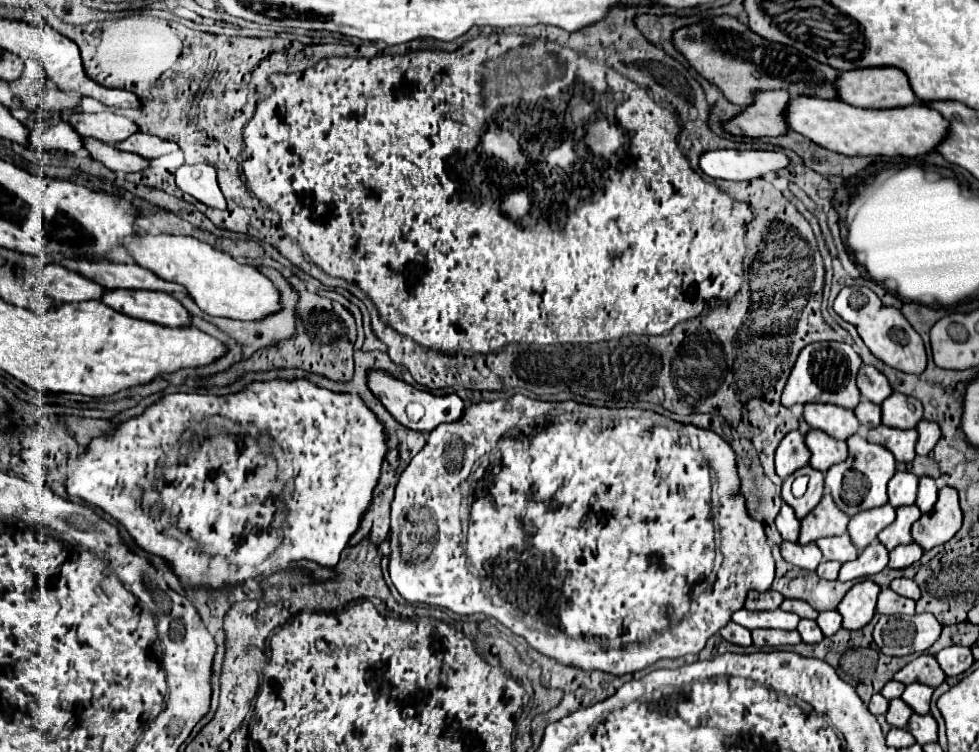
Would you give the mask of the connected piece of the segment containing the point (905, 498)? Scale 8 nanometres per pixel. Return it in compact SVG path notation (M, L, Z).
M897 471L895 477L889 481L889 505L893 505L895 509L903 507L903 505L913 505L917 499L917 485L919 485L919 477L907 471Z

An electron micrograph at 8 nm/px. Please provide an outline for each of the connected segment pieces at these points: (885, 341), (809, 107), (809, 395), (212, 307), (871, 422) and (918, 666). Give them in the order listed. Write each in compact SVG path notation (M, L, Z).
M845 287L837 299L833 309L851 325L855 325L859 337L863 343L869 347L869 351L887 363L893 369L899 369L903 373L913 373L921 375L927 367L927 357L925 357L925 347L921 335L911 327L911 323L903 317L903 313L895 307L887 307L881 303L881 299L869 289L869 287Z
M793 97L785 119L793 131L841 155L887 155L909 159L935 151L949 127L949 121L945 121L941 113L921 103L899 109L861 109L845 101L819 97Z
M811 343L799 353L797 363L783 389L781 403L785 407L791 407L795 403L831 403L845 409L855 409L857 401L861 401L861 391L855 383L861 363L861 357L847 343Z
M143 233L141 237L137 235L127 239L125 247L141 267L153 271L165 281L187 287L191 299L199 305L199 309L213 317L261 321L281 311L279 289L261 271L257 271L249 263L239 263L231 255L217 251L193 237Z
M861 401L859 407L855 409L855 415L861 421L861 425L867 427L867 429L873 429L873 427L881 425L881 407L877 407L869 401Z
M919 655L915 661L911 661L901 671L897 671L893 675L893 679L903 685L923 683L923 685L929 685L935 689L945 681L945 673L941 671L941 667L937 665L933 655Z

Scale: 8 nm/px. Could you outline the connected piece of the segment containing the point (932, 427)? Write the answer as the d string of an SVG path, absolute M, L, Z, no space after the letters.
M921 421L917 425L919 431L919 441L917 441L917 455L929 455L933 451L933 447L937 445L939 437L941 437L941 429L937 423L933 421Z

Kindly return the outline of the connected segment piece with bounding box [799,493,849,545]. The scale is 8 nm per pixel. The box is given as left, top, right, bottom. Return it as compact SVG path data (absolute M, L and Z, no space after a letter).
M825 493L817 509L813 509L813 513L809 513L809 517L801 521L799 543L807 545L821 537L841 535L847 531L847 523L849 523L849 517L841 509L837 509L831 495Z

